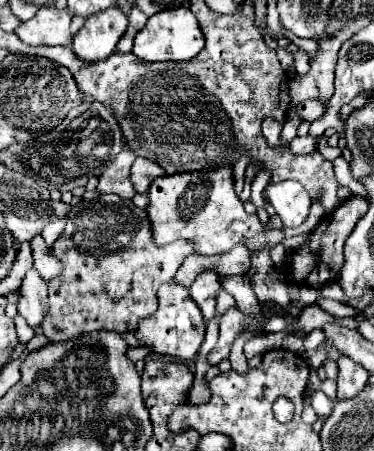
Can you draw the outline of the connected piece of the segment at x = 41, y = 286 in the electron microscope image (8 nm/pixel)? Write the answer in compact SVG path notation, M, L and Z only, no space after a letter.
M32 269L22 281L22 295L18 303L18 313L26 319L32 329L40 329L44 315L48 311L48 287L46 281Z

